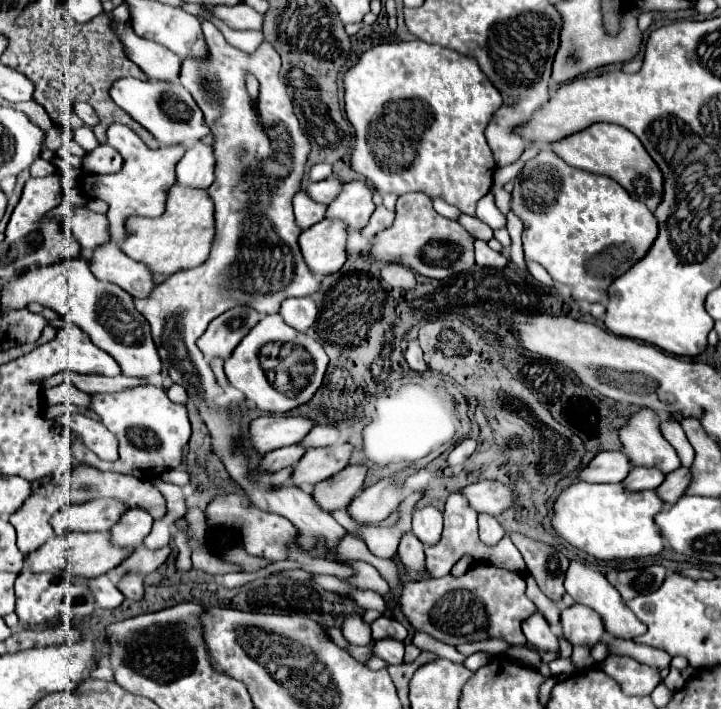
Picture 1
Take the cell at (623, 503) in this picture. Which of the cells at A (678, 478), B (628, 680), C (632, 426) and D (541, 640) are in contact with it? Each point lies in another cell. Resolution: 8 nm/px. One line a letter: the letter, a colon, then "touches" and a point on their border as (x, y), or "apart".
A: touches (661, 498)
B: apart
C: apart
D: apart

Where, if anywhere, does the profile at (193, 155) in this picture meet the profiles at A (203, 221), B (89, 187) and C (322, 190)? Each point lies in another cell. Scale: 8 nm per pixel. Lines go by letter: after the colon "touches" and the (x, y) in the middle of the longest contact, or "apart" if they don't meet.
A: touches (191, 186)
B: touches (178, 163)
C: apart

